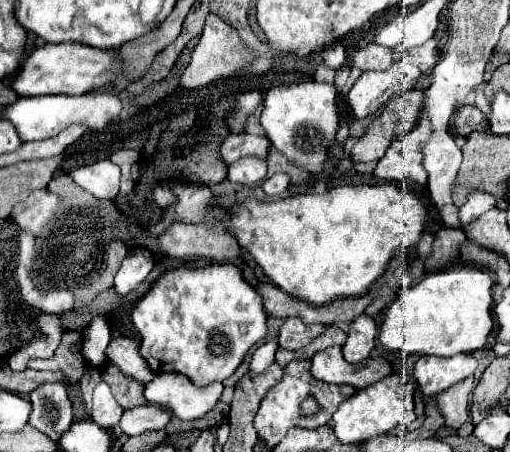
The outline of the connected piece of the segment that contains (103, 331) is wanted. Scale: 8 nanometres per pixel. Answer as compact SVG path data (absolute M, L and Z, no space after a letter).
M98 315L84 331L84 343L82 343L82 355L92 367L104 365L104 353L110 343L110 331L104 315Z

